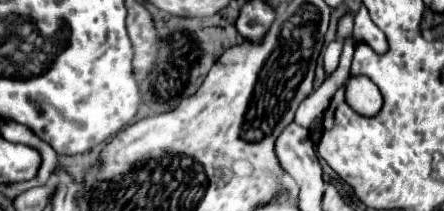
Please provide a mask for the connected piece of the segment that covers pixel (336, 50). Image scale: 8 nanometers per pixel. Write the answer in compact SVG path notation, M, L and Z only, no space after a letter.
M330 42L328 44L326 54L324 54L324 72L326 72L326 76L330 76L338 68L340 52L342 52L342 42Z

